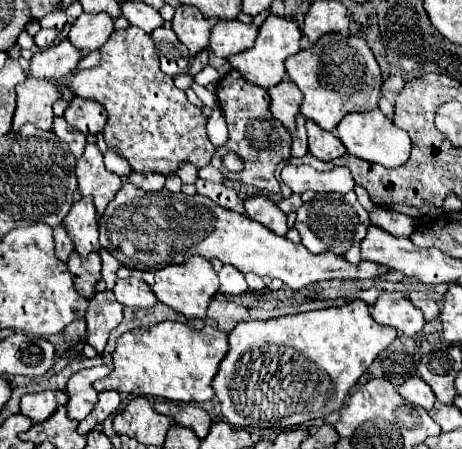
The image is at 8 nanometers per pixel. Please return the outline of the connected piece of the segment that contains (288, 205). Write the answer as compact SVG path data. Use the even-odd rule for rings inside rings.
M293 193L291 197L281 199L277 205L279 205L279 209L281 209L283 213L295 213L295 211L303 205L303 201L301 201L301 197L299 197L299 195L295 195L295 193Z

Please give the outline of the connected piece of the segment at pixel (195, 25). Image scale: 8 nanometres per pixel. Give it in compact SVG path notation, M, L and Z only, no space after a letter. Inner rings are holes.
M181 5L175 9L173 31L177 33L179 41L189 49L191 57L195 57L199 51L207 49L209 33L215 23L217 23L217 19L203 17L195 7Z

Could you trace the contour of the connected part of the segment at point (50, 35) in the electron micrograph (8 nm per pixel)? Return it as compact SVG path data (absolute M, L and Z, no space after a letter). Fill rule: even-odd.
M41 29L35 35L35 43L37 43L39 49L47 49L47 47L51 47L55 43L57 35L59 35L59 31L55 31L55 29Z

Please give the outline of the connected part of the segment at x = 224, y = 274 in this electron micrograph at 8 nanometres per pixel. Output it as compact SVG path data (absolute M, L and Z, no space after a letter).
M223 265L223 269L219 271L219 281L221 281L219 293L223 295L241 295L247 291L245 277L231 265Z

